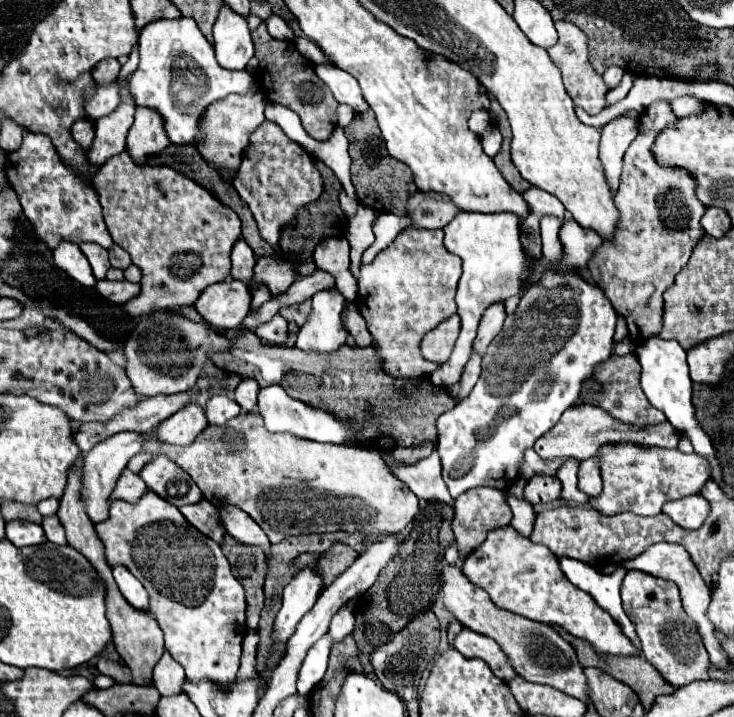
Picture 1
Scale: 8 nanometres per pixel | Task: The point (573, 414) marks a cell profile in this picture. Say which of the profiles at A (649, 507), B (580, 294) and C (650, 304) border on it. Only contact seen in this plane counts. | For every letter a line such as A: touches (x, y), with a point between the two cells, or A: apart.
A: touches (635, 444)
B: touches (553, 426)
C: apart

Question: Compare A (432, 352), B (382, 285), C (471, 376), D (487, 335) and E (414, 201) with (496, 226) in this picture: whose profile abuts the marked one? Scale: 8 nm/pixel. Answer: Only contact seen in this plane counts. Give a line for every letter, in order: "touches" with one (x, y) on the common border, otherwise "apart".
A: touches (456, 339)
B: touches (461, 268)
C: touches (464, 366)
D: touches (480, 320)
E: touches (452, 219)

